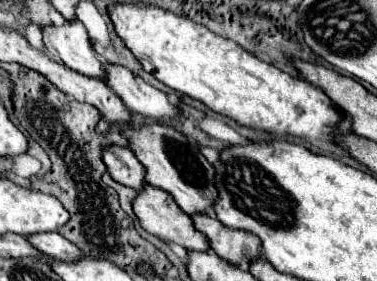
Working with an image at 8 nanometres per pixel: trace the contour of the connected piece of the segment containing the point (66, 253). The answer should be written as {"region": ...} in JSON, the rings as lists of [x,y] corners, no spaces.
{"region":[[[35,233],[27,237],[27,241],[31,241],[31,245],[35,245],[41,253],[47,253],[47,257],[59,261],[75,261],[81,257],[81,251],[59,233]]]}

